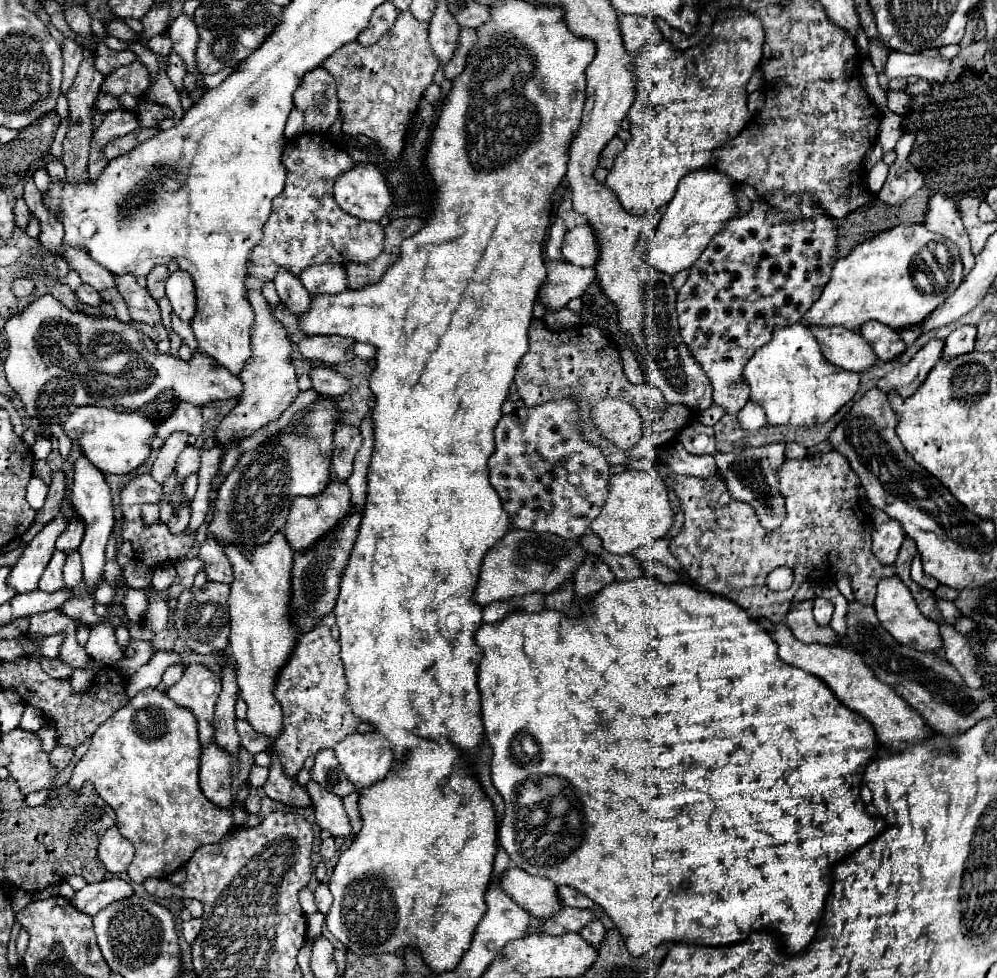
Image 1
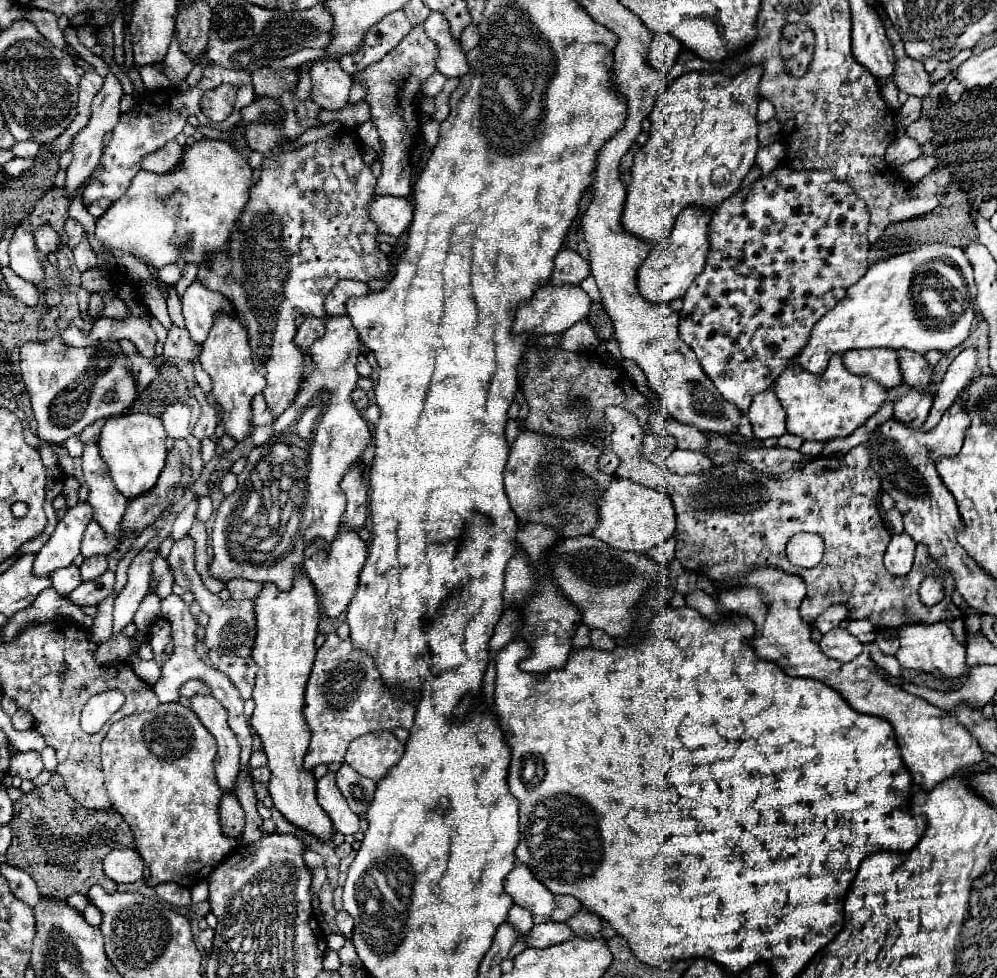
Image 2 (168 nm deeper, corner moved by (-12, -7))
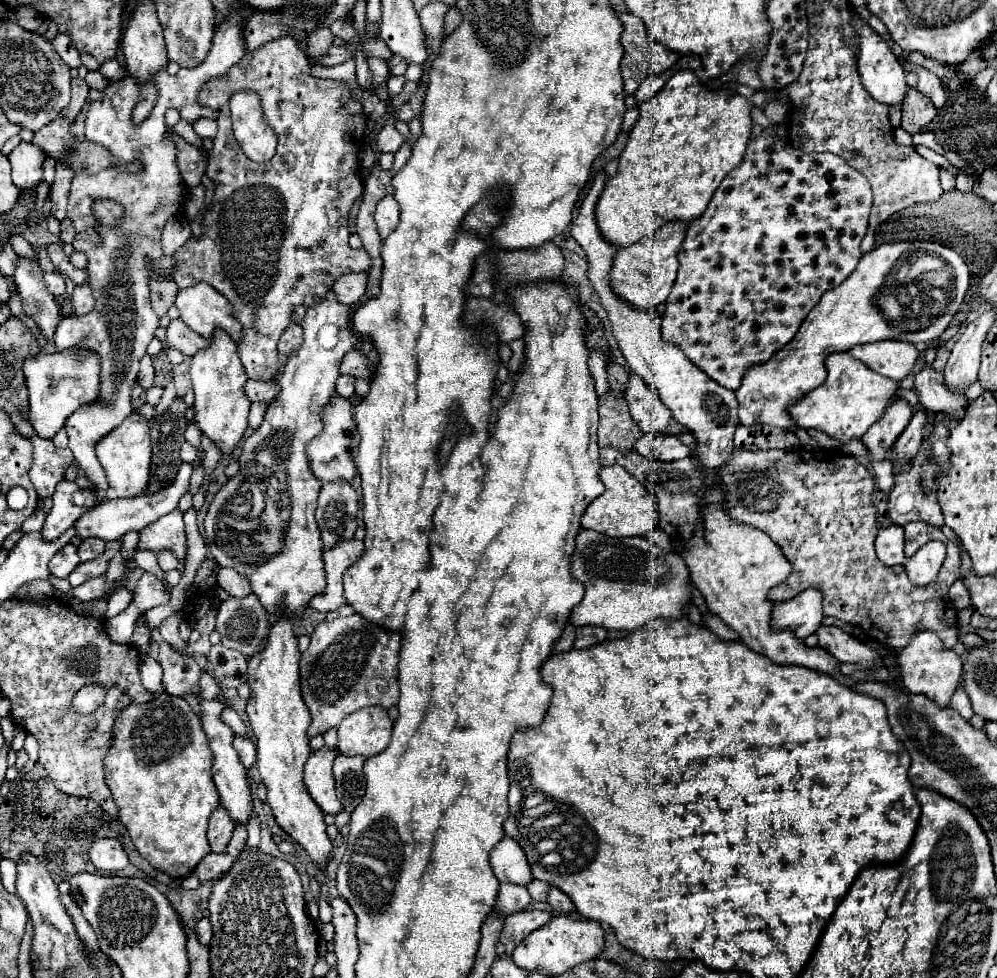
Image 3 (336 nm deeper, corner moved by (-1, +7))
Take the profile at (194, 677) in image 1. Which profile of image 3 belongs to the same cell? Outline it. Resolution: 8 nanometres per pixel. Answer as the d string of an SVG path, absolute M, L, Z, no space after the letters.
M201 700L201 722L203 728L209 736L211 742L211 750L215 756L215 764L213 764L213 780L217 786L217 792L221 796L221 806L229 812L231 820L235 826L247 826L251 814L253 814L253 796L251 796L251 788L249 788L249 780L247 780L247 768L243 766L243 762L239 760L239 754L233 748L233 730L227 728L227 724L223 724L219 720L221 712L223 712L223 704L217 700Z

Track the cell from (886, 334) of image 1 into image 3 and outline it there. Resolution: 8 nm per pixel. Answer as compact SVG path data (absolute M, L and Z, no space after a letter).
M923 368L915 374L915 392L919 394L921 406L929 412L943 412L953 420L961 420L969 406L969 400L961 392L951 392L945 386L943 374L933 368Z

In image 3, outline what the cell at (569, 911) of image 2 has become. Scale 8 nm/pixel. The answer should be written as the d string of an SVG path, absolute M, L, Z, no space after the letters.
M533 880L533 882L527 886L527 890L529 890L529 894L531 894L531 898L533 898L533 900L543 902L543 900L547 900L549 884L543 884L543 882L539 882L539 880Z

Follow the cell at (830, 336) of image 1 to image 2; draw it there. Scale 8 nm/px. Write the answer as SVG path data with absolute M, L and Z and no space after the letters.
M870 348L870 350L848 350L842 354L846 370L858 376L872 378L884 388L894 388L902 382L898 358L894 350Z

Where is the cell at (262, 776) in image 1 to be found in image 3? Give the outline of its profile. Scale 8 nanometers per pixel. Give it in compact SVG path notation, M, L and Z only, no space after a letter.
M245 736L243 738L233 738L233 746L239 752L239 758L243 758L245 766L251 768L251 764L255 762L255 754L257 754L255 744L251 742L251 738L245 738Z

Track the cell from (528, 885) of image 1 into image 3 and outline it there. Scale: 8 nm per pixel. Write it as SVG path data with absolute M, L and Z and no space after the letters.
M503 836L503 840L491 850L489 860L499 882L529 884L533 880L531 870L527 868L527 858L523 856L521 846L511 836Z

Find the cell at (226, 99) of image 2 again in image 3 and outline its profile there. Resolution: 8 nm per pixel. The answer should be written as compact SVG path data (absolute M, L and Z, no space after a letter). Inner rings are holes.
M281 36L253 52L247 52L243 60L235 64L227 76L223 76L223 80L207 84L207 88L203 88L198 96L201 105L219 110L219 134L213 140L213 152L207 160L207 176L217 188L203 218L203 236L197 240L191 238L175 252L175 282L179 288L207 282L231 302L235 308L235 318L245 328L245 340L241 342L239 356L249 378L277 378L277 342L287 324L291 324L295 306L315 304L315 300L325 296L327 290L333 288L335 280L343 274L369 270L367 252L353 250L347 244L351 236L347 230L349 210L355 198L363 192L357 154L364 144L361 139L367 121L363 104L353 98L351 90L353 88L347 82L319 80L309 76L309 64L305 54L297 48L297 42L291 36ZM243 90L255 90L261 96L265 120L279 138L277 154L267 164L255 164L253 160L247 160L231 136L229 98Z

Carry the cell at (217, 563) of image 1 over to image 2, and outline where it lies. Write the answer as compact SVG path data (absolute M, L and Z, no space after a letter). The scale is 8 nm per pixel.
M234 578L226 584L226 588L230 590L234 600L242 600L242 598L254 598L258 594L258 590L262 588L262 584L252 582L252 580L244 580L244 578Z

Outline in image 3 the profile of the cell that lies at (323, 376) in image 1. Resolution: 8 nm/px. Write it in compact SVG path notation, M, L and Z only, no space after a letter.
M339 376L337 378L337 394L343 398L353 396L353 376Z

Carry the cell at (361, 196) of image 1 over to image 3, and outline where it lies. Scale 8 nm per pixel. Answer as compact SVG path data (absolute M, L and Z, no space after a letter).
M385 196L377 204L375 222L377 222L377 228L379 228L381 240L385 240L389 236L389 232L395 230L395 226L399 224L399 204L395 204L393 196Z

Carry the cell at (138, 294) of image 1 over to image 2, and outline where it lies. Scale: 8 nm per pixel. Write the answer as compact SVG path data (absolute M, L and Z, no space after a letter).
M170 326L168 338L164 342L164 356L170 360L194 360L200 354L200 344L194 344L186 328Z

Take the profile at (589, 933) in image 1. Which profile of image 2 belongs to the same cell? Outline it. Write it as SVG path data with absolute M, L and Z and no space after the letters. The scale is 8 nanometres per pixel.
M580 910L574 918L570 918L570 922L566 922L572 930L574 930L574 934L576 936L580 936L580 938L596 938L596 940L600 940L600 938L604 938L604 934L602 934L602 920L596 916L596 914L592 914L592 912L588 912L588 910Z

